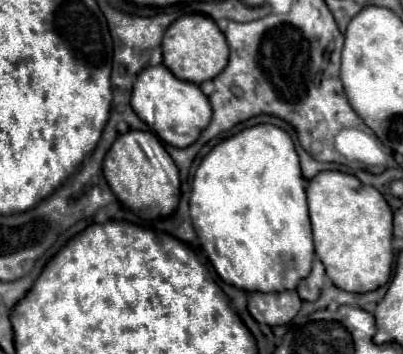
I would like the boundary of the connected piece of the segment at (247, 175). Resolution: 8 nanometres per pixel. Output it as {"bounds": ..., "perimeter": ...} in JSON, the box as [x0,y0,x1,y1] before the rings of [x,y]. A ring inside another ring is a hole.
{"bounds":[190,124,314,292],"perimeter":[[[258,124],[222,140],[198,166],[192,180],[190,216],[198,240],[216,268],[218,276],[248,292],[294,290],[310,274],[314,260],[312,228],[306,206],[304,178],[292,138],[278,126]]]}

